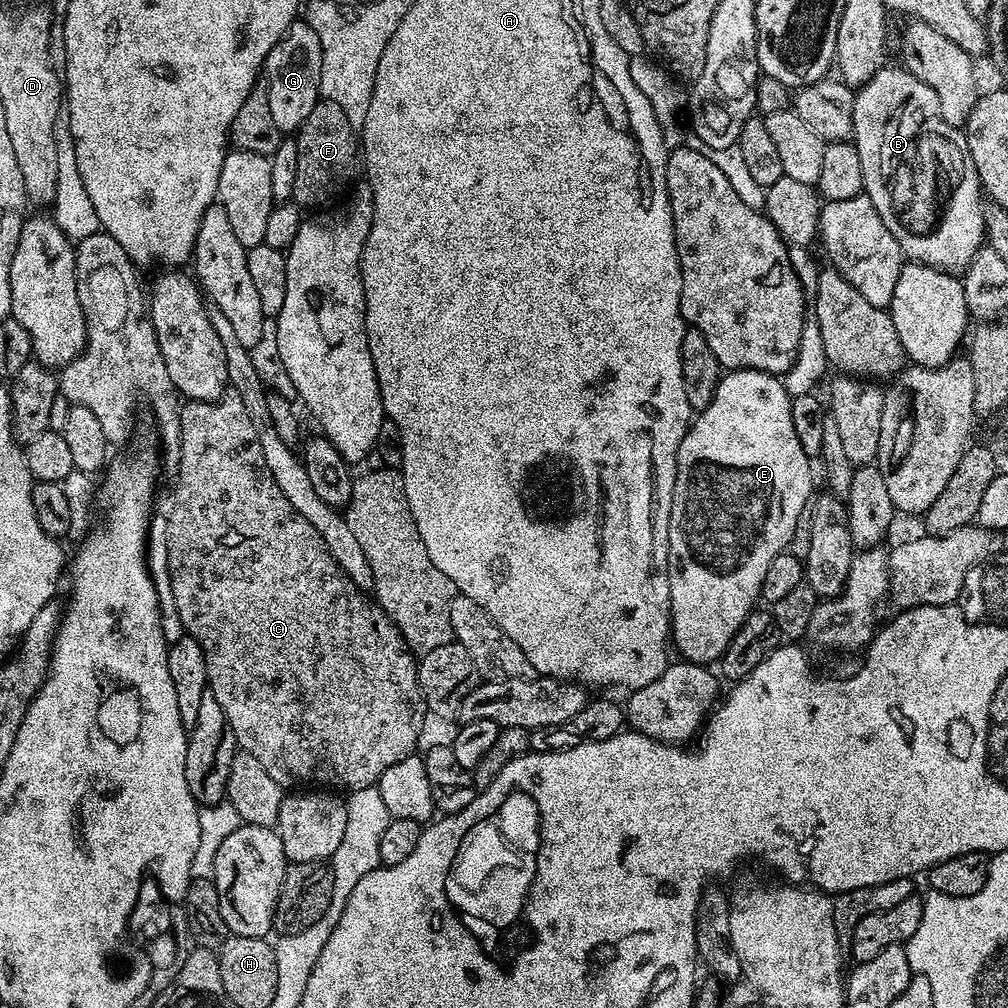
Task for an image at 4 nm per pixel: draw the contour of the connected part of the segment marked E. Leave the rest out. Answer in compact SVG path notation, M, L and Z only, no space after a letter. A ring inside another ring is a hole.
M753 368L725 371L721 375L718 390L710 406L706 406L706 410L702 410L693 419L687 434L678 446L676 455L676 481L668 523L668 581L672 603L670 636L674 641L674 648L684 655L681 657L685 661L705 666L719 661L748 613L757 607L762 590L762 578L766 578L766 569L769 568L770 562L774 562L774 558L778 558L780 552L787 549L790 538L794 534L794 526L798 526L798 514L802 514L802 506L806 506L806 502L813 499L812 468L808 464L811 464L810 458L802 450L802 442L798 442L798 434L794 434L794 418L790 418L790 397L784 389L783 379L771 372L759 372Z

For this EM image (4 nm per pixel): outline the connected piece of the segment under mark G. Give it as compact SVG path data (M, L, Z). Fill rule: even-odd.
M298 18L288 27L286 34L278 38L274 50L264 59L262 69L263 79L266 81L268 97L270 98L270 115L274 118L274 126L278 126L281 134L295 133L306 122L310 110L314 110L317 100L321 99L320 79L322 78L322 42L318 42L318 34L308 25L307 19Z

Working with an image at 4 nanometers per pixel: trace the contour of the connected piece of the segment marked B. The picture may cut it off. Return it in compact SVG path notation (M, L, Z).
M891 66L879 68L874 74L874 78L870 78L870 82L866 82L858 89L855 93L855 98L854 130L852 134L856 149L858 150L858 159L862 161L863 195L868 196L870 202L874 202L874 210L878 210L882 222L886 222L886 230L890 230L890 234L894 234L901 253L909 261L925 264L931 268L941 268L944 272L951 272L953 274L963 273L964 269L968 267L968 263L976 257L985 243L984 223L982 222L982 210L984 209L982 189L980 179L976 173L976 167L968 153L968 142L965 133L961 129L950 126L944 121L942 114L938 110L938 94L934 94L934 90L930 90L930 86L926 86L926 82L914 78L914 74L910 74L908 69L903 66L897 66L897 68L891 68Z

